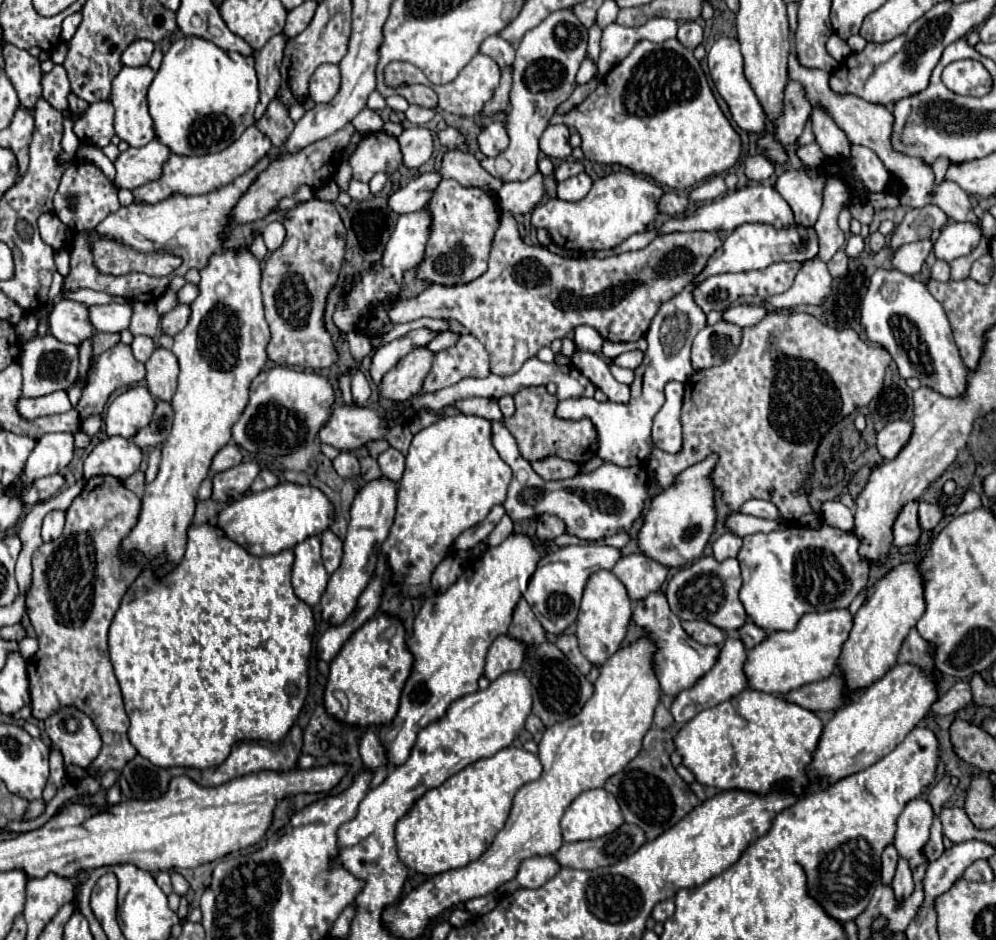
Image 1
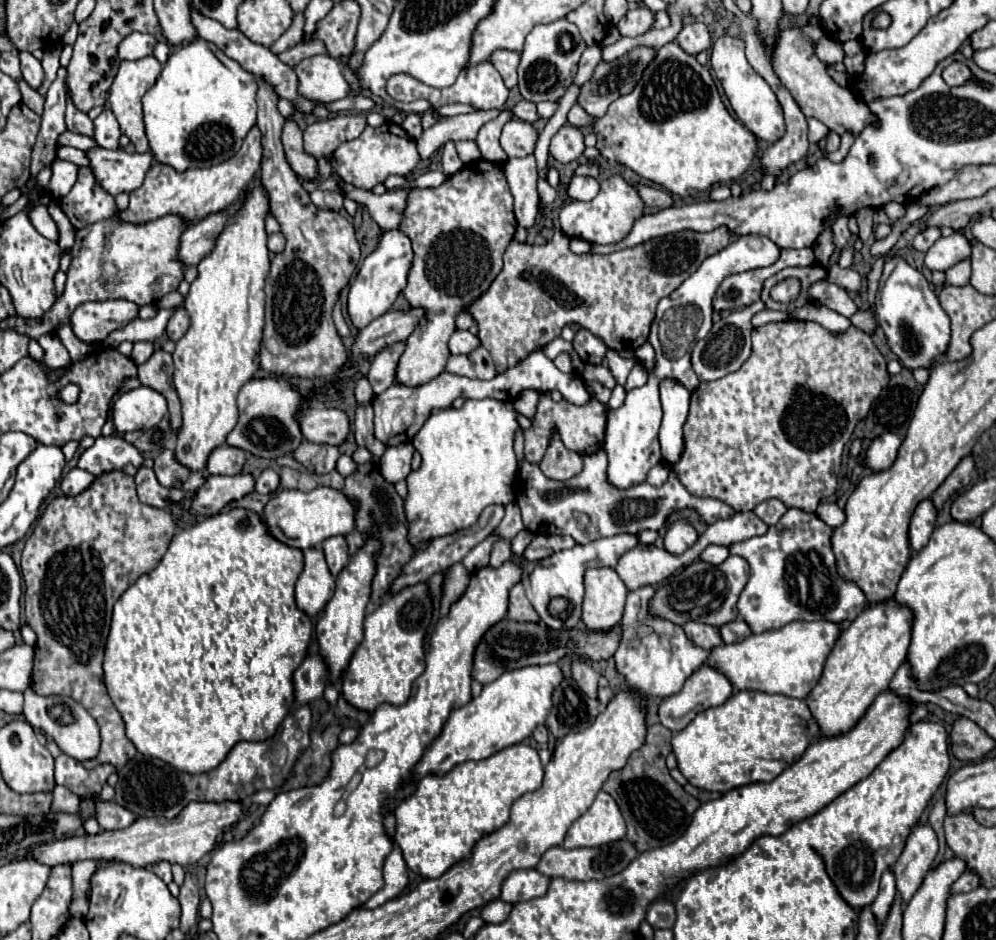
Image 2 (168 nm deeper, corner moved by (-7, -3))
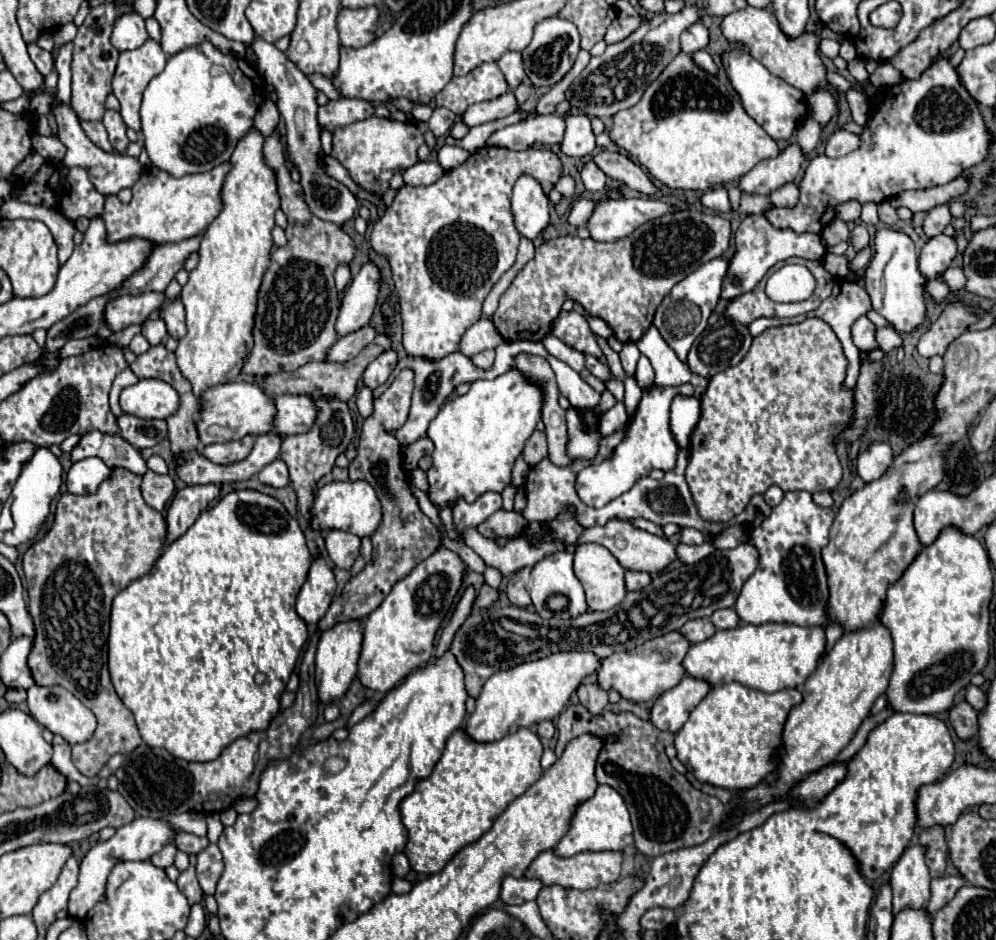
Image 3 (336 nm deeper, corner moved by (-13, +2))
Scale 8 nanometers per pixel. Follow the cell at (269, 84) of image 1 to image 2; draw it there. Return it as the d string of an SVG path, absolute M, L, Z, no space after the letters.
M258 78L258 122L262 132L262 184L270 198L270 212L280 222L286 236L284 252L272 260L266 278L266 326L260 348L260 368L278 376L298 378L332 378L348 362L348 352L336 332L332 310L342 288L348 286L352 272L360 260L360 246L354 236L354 226L342 212L330 212L314 206L300 178L286 162L280 132L284 116L278 112L278 94Z

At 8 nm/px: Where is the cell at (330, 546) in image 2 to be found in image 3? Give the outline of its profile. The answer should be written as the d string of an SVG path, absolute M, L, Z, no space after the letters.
M328 531L324 541L332 563L340 569L350 569L360 553L360 537L348 531Z

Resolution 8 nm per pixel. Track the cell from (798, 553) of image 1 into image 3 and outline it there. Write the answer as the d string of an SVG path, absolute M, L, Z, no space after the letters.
M788 491L760 527L752 529L750 543L760 551L760 567L744 583L734 605L742 623L826 625L828 581L820 551L828 543L832 521L834 511L818 507L808 491Z

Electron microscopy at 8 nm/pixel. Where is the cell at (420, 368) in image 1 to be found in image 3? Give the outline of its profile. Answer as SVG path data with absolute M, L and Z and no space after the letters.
M482 147L472 153L466 163L446 171L428 187L404 185L386 207L384 215L374 223L370 245L390 263L404 323L404 349L408 355L426 359L446 357L458 349L464 331L482 317L486 295L516 261L520 233L512 223L510 199L512 187L520 175L532 175L548 194L562 175L562 161L546 147L528 147L524 151Z

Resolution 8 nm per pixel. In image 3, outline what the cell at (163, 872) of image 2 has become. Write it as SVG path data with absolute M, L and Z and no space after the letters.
M168 843L168 845L164 845L158 853L154 853L154 855L150 857L150 861L152 861L156 867L166 869L168 865L174 863L174 855L176 855L176 851L178 851L178 849L176 849L172 843Z

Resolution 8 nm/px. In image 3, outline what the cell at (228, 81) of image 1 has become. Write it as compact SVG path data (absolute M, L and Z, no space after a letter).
M206 41L200 43L200 45L196 45L196 47L184 49L184 51L176 53L176 55L172 55L172 57L168 59L166 69L164 69L160 75L156 75L156 77L148 83L148 87L146 87L146 91L144 91L144 101L142 101L142 107L140 107L144 149L146 149L152 165L156 165L156 167L162 169L162 171L168 171L172 177L184 177L184 175L188 175L188 173L204 173L204 171L210 171L212 167L216 167L216 165L220 165L220 163L226 163L226 161L230 159L236 143L250 131L250 127L252 127L252 123L254 123L254 115L256 115L256 111L258 111L258 107L260 107L262 101L264 101L264 81L262 81L262 77L258 75L258 71L256 71L250 63L246 63L244 59L234 57L234 55L224 55L224 53L220 53L212 43L206 43Z

